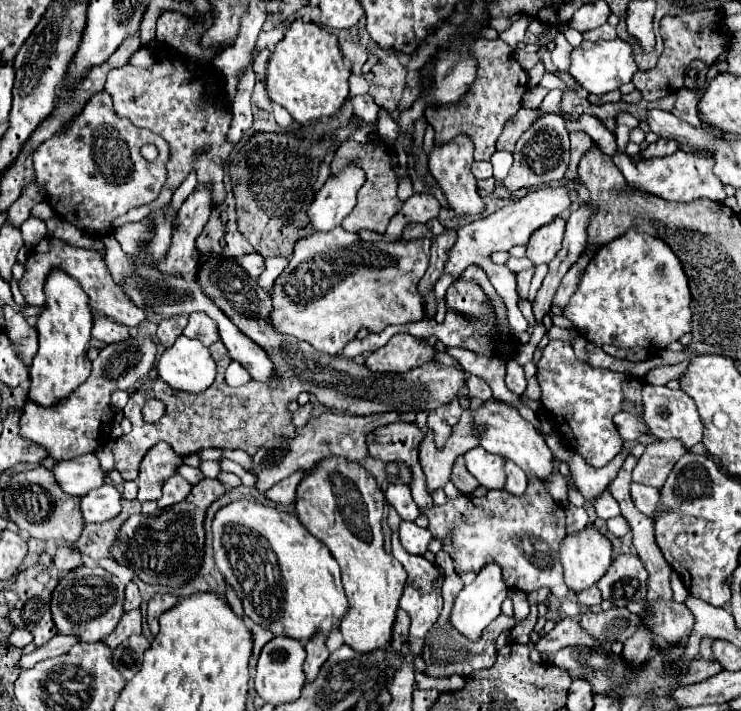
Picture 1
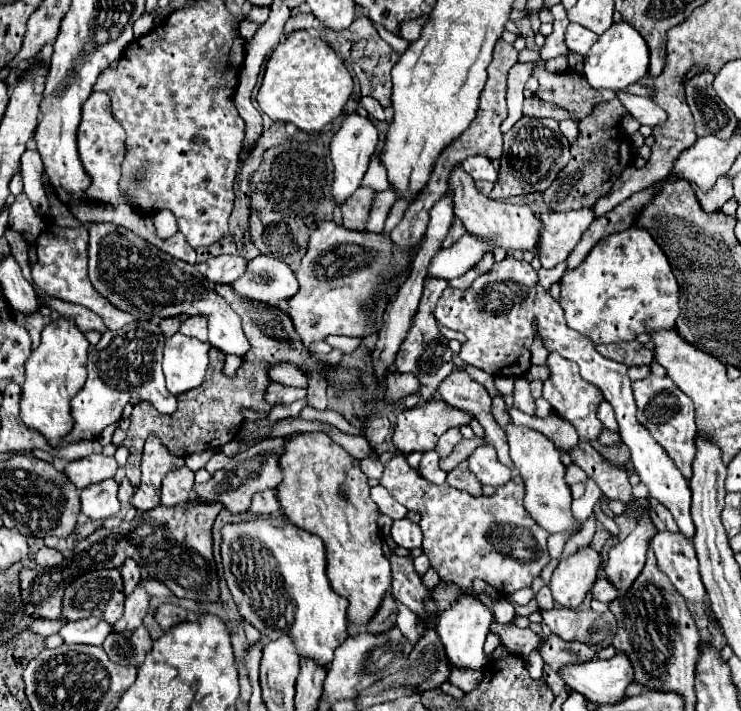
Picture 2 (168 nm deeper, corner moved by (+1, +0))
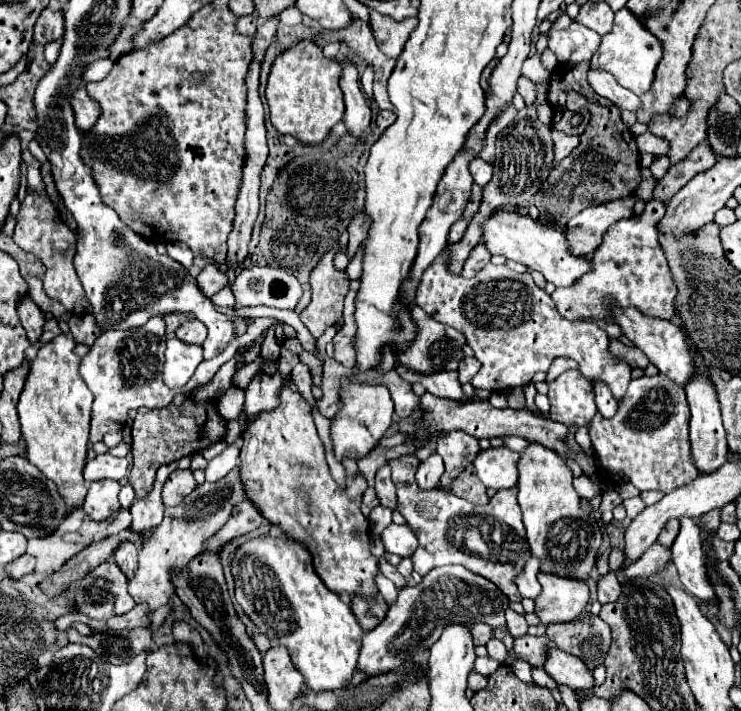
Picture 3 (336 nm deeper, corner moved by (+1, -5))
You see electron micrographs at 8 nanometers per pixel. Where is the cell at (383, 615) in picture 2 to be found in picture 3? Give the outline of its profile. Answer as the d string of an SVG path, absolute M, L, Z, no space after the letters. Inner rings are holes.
M357 594L351 598L351 610L357 616L357 620L365 632L373 630L375 626L381 624L381 620L387 614L387 608L389 608L389 604L385 602L385 598L381 594L375 594L375 596Z

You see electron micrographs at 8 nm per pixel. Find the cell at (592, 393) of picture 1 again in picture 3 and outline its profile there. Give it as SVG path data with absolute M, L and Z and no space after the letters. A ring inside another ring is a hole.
M567 370L549 382L549 418L565 426L587 426L597 412L593 382L579 370Z

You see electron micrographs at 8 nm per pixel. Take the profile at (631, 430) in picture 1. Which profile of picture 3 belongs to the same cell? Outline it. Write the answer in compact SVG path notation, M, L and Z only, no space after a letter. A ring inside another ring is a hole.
M605 382L595 384L595 404L597 404L597 410L605 418L611 418L617 412L617 400L613 398L613 394L611 394L609 386L605 386Z

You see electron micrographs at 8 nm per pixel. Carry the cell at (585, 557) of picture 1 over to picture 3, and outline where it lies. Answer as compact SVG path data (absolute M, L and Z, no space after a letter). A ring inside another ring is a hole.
M537 574L541 594L535 600L535 614L543 626L577 620L589 602L589 586L583 580Z

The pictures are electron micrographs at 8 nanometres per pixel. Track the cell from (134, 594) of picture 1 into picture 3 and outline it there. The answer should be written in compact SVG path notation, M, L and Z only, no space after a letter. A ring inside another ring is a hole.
M121 542L115 550L115 562L121 566L121 570L127 574L127 578L133 578L137 570L137 544L133 542Z

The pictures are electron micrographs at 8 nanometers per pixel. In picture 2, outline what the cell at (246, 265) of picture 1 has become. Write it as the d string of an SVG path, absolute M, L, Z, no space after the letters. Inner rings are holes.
M219 255L219 257L211 257L207 265L209 267L207 267L205 277L211 283L235 283L237 277L245 273L247 259L239 255Z

